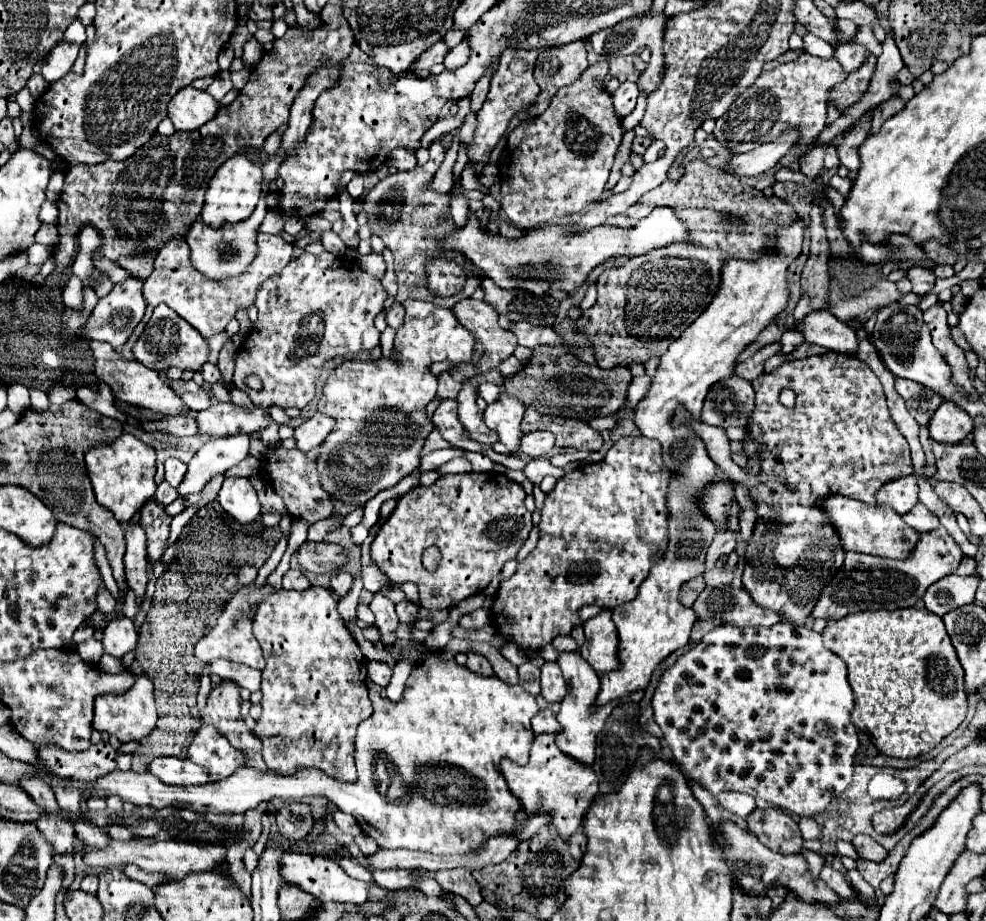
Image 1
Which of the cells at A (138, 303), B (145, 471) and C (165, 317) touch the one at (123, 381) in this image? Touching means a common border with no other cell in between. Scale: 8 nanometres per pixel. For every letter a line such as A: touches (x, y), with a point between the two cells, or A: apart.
A: touches (105, 342)
B: apart
C: touches (147, 366)

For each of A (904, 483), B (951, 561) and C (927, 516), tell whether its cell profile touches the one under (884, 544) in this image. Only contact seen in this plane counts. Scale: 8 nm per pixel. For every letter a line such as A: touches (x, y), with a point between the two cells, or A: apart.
A: touches (891, 508)
B: touches (884, 556)
C: touches (909, 525)

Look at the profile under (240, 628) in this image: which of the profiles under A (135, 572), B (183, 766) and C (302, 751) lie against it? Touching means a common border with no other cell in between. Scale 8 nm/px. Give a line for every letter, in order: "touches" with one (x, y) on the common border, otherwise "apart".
A: apart
B: apart
C: touches (259, 645)

